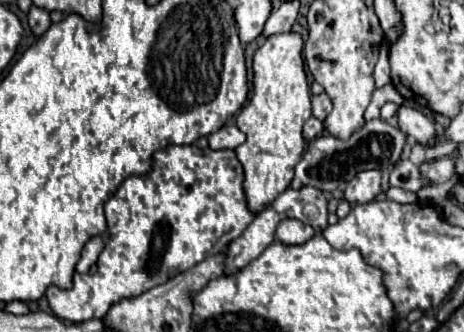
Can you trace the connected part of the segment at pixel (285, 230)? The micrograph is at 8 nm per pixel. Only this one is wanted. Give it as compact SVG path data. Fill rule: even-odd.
M283 219L277 227L277 241L287 243L287 245L299 245L299 243L307 243L307 239L311 239L315 235L311 225L305 225L297 219Z

